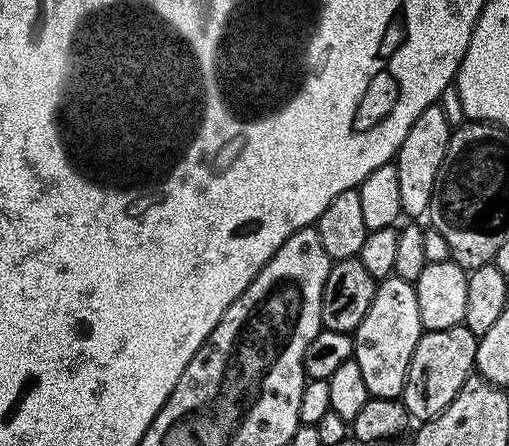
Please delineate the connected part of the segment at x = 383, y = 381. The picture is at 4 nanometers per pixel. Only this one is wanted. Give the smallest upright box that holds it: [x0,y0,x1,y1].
[353,275,424,400]

